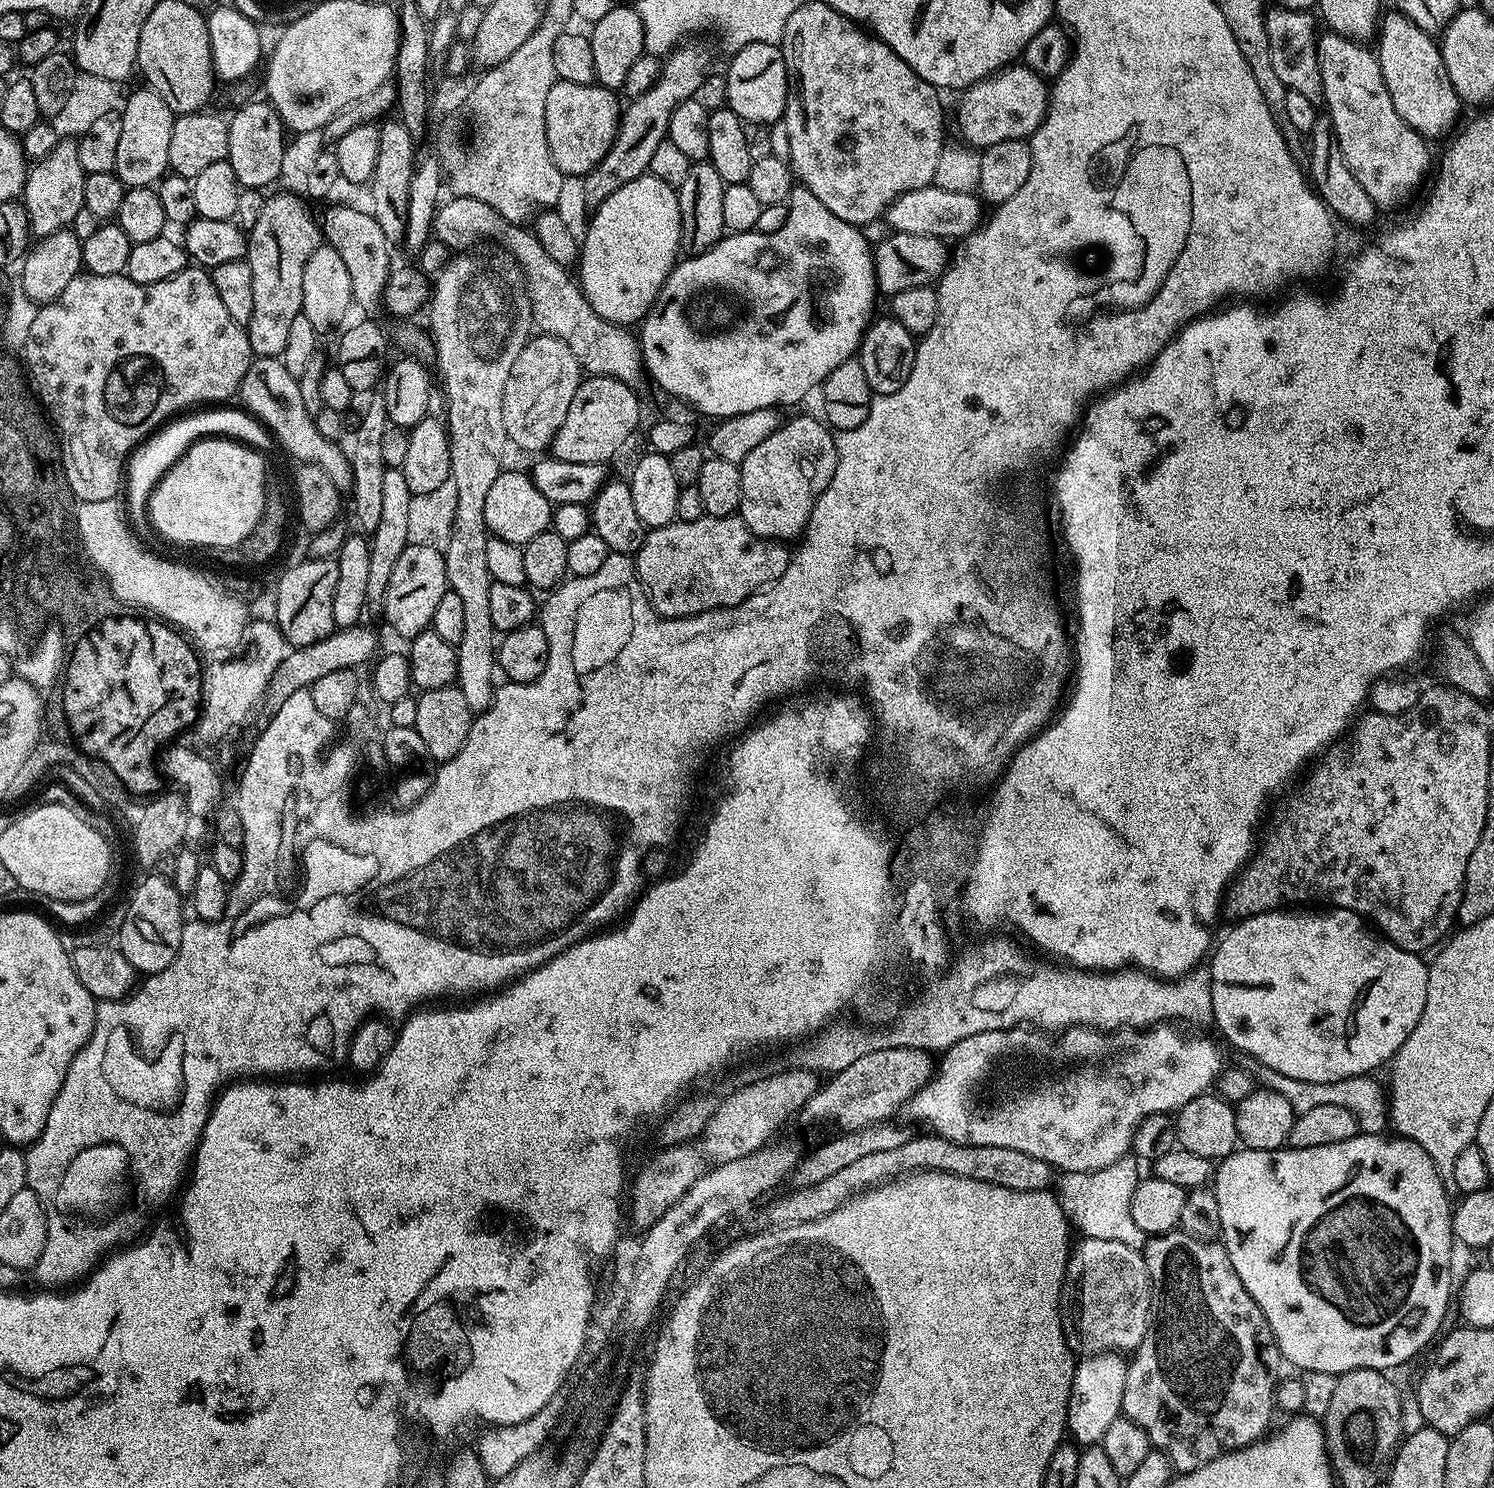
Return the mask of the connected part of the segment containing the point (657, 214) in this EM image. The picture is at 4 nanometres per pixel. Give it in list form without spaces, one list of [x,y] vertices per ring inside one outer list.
[[[645,174],[634,178],[634,182],[626,182],[626,186],[618,186],[618,190],[614,190],[614,194],[610,194],[610,198],[606,198],[606,202],[595,205],[592,221],[588,224],[588,233],[585,234],[584,240],[582,236],[582,247],[578,252],[578,265],[580,264],[580,276],[578,272],[578,283],[580,289],[584,292],[584,297],[590,302],[590,306],[594,306],[594,310],[602,318],[606,318],[611,324],[619,324],[621,326],[636,326],[643,321],[644,316],[651,310],[652,303],[658,298],[658,294],[662,290],[662,286],[666,282],[666,278],[672,273],[674,265],[677,263],[678,255],[681,251],[680,247],[680,207],[678,206],[678,198],[676,197],[677,189],[671,188],[666,182],[662,182],[658,178],[654,178],[651,174]]]

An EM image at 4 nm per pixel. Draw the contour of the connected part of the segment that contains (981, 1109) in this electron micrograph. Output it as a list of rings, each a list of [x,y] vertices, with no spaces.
[[[1161,1022],[1147,1030],[1125,1028],[1123,1030],[1097,1030],[1094,1028],[1065,1028],[1059,1034],[1045,1034],[1028,1026],[990,1030],[982,1034],[974,1034],[954,1046],[944,1049],[935,1065],[932,1077],[920,1090],[908,1099],[906,1113],[912,1120],[920,1124],[929,1124],[935,1135],[946,1138],[962,1146],[998,1146],[1006,1150],[1018,1150],[1022,1154],[1030,1154],[1042,1162],[1052,1165],[1061,1173],[1090,1172],[1102,1170],[1112,1163],[1129,1155],[1136,1127],[1147,1116],[1157,1114],[1175,1114],[1186,1102],[1205,1095],[1215,1085],[1226,1062],[1220,1057],[1220,1048],[1212,1040],[1204,1036],[1183,1036],[1179,1027],[1168,1022]]]

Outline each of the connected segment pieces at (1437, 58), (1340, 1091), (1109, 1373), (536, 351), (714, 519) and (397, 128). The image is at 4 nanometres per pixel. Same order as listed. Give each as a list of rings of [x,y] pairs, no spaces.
[[[1392,10],[1387,16],[1388,13],[1378,24],[1378,59],[1394,110],[1421,136],[1442,136],[1459,118],[1462,101],[1450,82],[1450,74],[1446,74],[1446,62],[1442,62],[1437,37],[1419,28],[1399,10]]]
[[[1241,1055],[1239,1059],[1238,1066],[1244,1073],[1253,1076],[1259,1087],[1269,1088],[1282,1094],[1282,1098],[1286,1098],[1286,1102],[1290,1102],[1290,1106],[1296,1111],[1297,1116],[1314,1110],[1314,1106],[1326,1106],[1327,1104],[1346,1106],[1346,1110],[1350,1110],[1356,1116],[1361,1133],[1378,1136],[1389,1127],[1386,1088],[1381,1081],[1379,1084],[1375,1080],[1377,1078],[1375,1075],[1342,1078],[1338,1082],[1330,1082],[1329,1084],[1311,1084],[1310,1082],[1302,1082],[1298,1078],[1286,1078],[1286,1074],[1278,1074],[1278,1070],[1270,1070],[1270,1066],[1258,1062],[1258,1058],[1253,1056]]]
[[[1116,1354],[1090,1356],[1077,1363],[1070,1390],[1066,1425],[1067,1435],[1077,1445],[1099,1445],[1103,1441],[1106,1430],[1110,1427],[1110,1422],[1121,1419],[1120,1407],[1127,1373],[1125,1361]]]
[[[533,335],[514,361],[510,378],[506,378],[506,394],[502,394],[502,422],[506,422],[509,441],[524,452],[551,449],[554,434],[558,434],[570,402],[574,402],[581,379],[578,358],[574,358],[566,342],[553,336]]]
[[[705,514],[694,522],[675,519],[671,524],[653,528],[645,535],[642,546],[636,551],[634,563],[636,577],[648,593],[648,601],[659,616],[679,618],[681,616],[701,616],[703,612],[713,612],[716,608],[733,608],[741,604],[747,596],[753,596],[761,588],[774,583],[786,574],[790,552],[778,540],[763,540],[755,536],[739,515],[710,516]]]
[[[398,118],[385,119],[379,127],[378,159],[374,174],[368,183],[370,190],[370,211],[378,222],[390,244],[398,244],[405,236],[407,224],[407,206],[409,204],[409,183],[416,165],[417,147],[409,130]]]

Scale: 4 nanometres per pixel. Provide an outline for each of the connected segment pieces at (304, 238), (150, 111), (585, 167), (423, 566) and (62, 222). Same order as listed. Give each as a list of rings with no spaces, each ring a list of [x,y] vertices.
[[[280,192],[277,196],[269,195],[262,206],[262,215],[258,222],[247,233],[250,275],[254,289],[254,310],[250,313],[250,322],[246,326],[250,350],[253,357],[270,356],[283,357],[286,342],[290,338],[290,325],[294,318],[302,314],[302,270],[306,266],[306,258],[314,254],[314,250],[322,243],[322,228],[314,217],[308,213],[308,208],[296,196],[287,196]]]
[[[143,90],[125,99],[122,104],[122,135],[118,141],[118,162],[115,174],[125,189],[150,188],[164,179],[169,171],[170,130],[174,113],[157,92]]]
[[[557,80],[554,86],[550,86],[550,94],[546,94],[546,142],[550,146],[550,154],[563,172],[565,177],[583,178],[606,158],[610,146],[616,137],[616,131],[620,128],[622,104],[616,101],[617,93],[610,88],[602,88],[599,84],[587,84],[578,86],[574,82]]]
[[[410,542],[402,550],[394,564],[393,573],[390,574],[382,601],[384,620],[398,635],[405,638],[414,637],[431,625],[434,609],[438,607],[438,602],[446,591],[449,591],[449,586],[443,551]]]
[[[61,138],[46,154],[46,158],[35,161],[28,169],[28,181],[24,183],[22,193],[22,203],[28,212],[28,230],[33,237],[49,236],[58,230],[71,226],[74,222],[74,214],[84,208],[84,199],[82,198],[82,186],[86,173],[82,170],[82,162],[78,162],[78,146],[76,140],[72,138]]]

